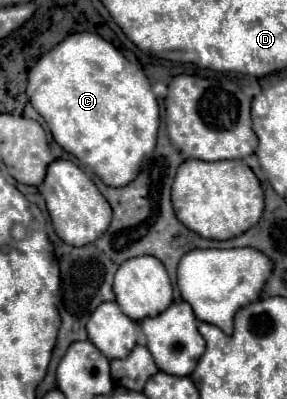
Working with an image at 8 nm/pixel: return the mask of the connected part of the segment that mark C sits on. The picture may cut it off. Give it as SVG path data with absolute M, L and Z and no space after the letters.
M74 33L42 55L28 73L26 95L32 107L48 123L54 141L86 167L90 167L110 187L124 187L134 181L143 161L153 157L160 115L150 81L142 69L130 63L112 43L96 33Z

